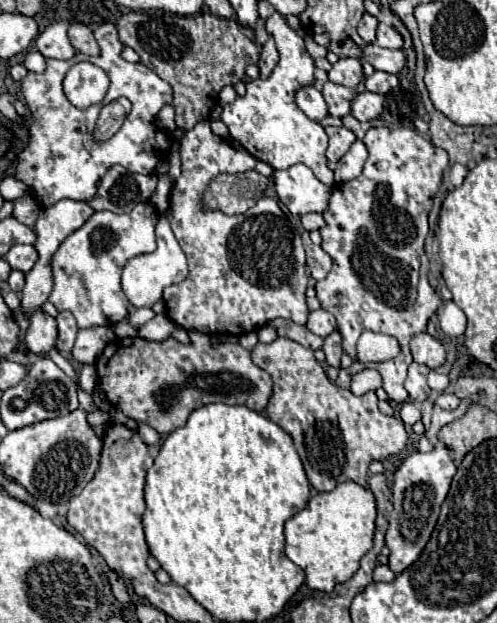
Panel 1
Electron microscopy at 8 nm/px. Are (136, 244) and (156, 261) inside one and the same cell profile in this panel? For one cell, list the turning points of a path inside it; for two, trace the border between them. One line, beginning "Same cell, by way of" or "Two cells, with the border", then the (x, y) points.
Two cells, with the border (130, 305), (121, 286), (123, 268), (130, 259), (138, 255), (152, 253), (152, 251), (157, 249), (155, 228), (159, 219)

